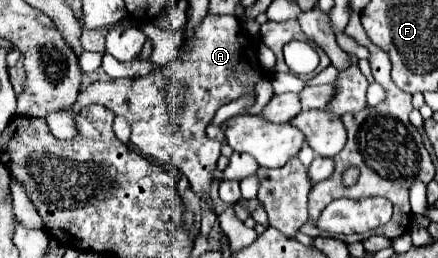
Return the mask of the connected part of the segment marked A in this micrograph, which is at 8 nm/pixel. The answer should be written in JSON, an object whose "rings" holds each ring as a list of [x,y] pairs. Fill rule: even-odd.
{"rings":[[[205,16],[201,26],[197,26],[195,30],[195,38],[187,42],[183,50],[179,50],[179,56],[169,66],[143,78],[93,82],[91,86],[81,90],[77,102],[69,110],[47,114],[47,122],[57,138],[69,140],[73,138],[73,134],[77,134],[73,116],[87,104],[101,104],[113,114],[127,118],[127,122],[131,124],[131,144],[135,144],[145,156],[179,169],[189,178],[193,192],[203,198],[203,194],[209,192],[209,186],[213,182],[211,172],[217,166],[217,158],[221,156],[221,142],[211,140],[205,134],[205,128],[223,104],[229,104],[231,100],[237,100],[245,94],[255,97],[254,86],[262,79],[264,74],[257,53],[246,38],[239,18]],[[167,76],[177,76],[189,86],[187,108],[181,116],[171,116],[167,110],[163,88]]]}

